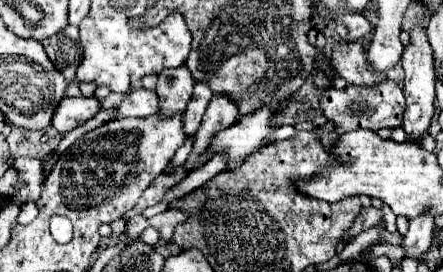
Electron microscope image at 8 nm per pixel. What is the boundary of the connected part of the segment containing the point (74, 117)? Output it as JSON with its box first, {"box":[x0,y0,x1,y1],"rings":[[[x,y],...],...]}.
{"box":[53,96,101,134],"rings":[[[79,96],[79,98],[63,98],[55,116],[53,116],[53,128],[59,134],[67,134],[69,130],[81,126],[83,122],[91,120],[101,108],[101,102],[95,96]]]}

